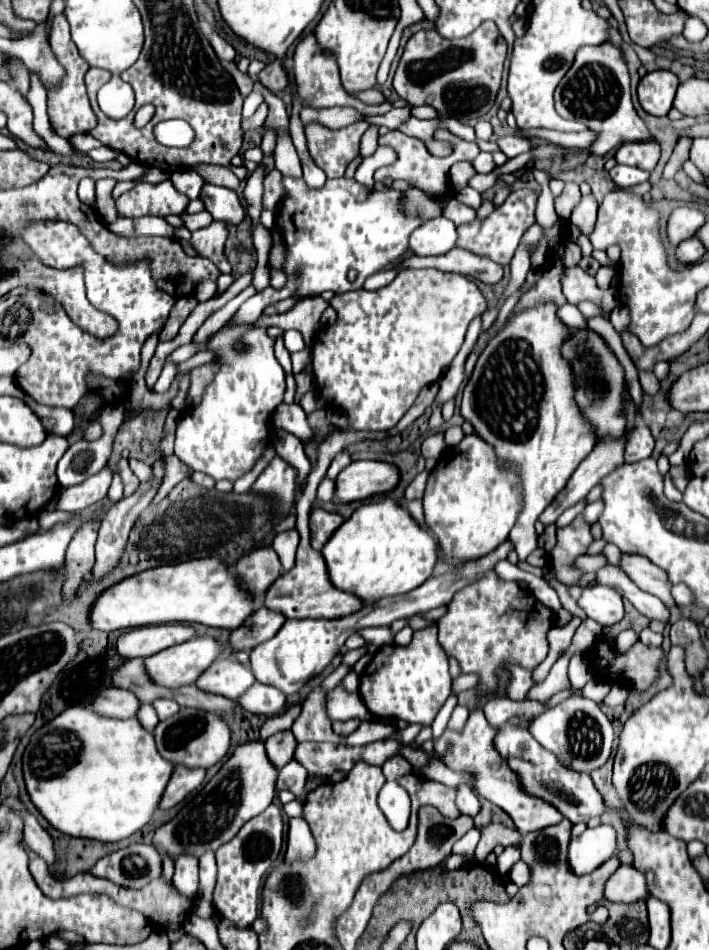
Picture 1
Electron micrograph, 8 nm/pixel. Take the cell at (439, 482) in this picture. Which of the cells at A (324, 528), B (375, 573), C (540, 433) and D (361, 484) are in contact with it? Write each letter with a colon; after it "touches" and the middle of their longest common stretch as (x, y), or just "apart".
A: apart
B: touches (435, 539)
C: touches (514, 472)
D: apart

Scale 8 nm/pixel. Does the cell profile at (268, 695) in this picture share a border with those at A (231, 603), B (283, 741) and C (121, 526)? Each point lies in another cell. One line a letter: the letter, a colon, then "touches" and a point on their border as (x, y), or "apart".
A: apart
B: apart
C: apart

